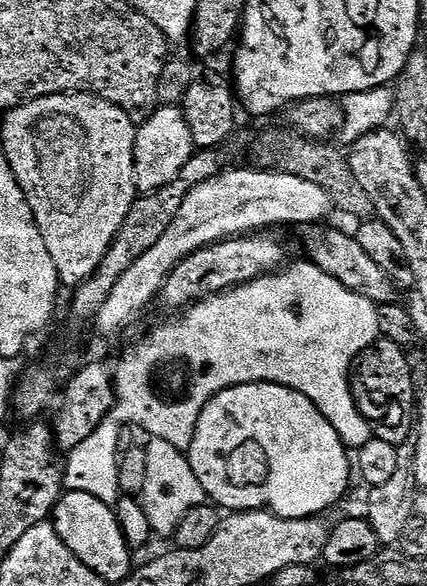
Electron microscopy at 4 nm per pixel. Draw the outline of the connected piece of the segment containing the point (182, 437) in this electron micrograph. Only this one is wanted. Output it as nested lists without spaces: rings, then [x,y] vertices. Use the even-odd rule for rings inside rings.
[[[302,261],[291,267],[278,269],[271,275],[260,275],[255,281],[245,283],[242,287],[234,287],[224,295],[210,295],[208,299],[194,303],[182,314],[185,315],[182,319],[159,328],[154,335],[146,337],[145,343],[139,344],[134,351],[127,352],[122,357],[121,364],[115,367],[113,386],[117,392],[117,402],[103,425],[99,425],[99,429],[95,429],[95,433],[91,433],[87,441],[68,452],[67,462],[63,467],[64,486],[70,491],[91,493],[91,497],[99,497],[99,501],[104,503],[116,504],[123,495],[121,486],[117,483],[119,448],[122,446],[121,430],[128,423],[138,423],[146,431],[146,436],[162,439],[175,445],[175,449],[188,452],[195,437],[195,425],[199,425],[199,417],[205,406],[220,391],[244,383],[278,383],[303,393],[303,397],[310,399],[319,409],[319,413],[323,413],[323,417],[327,417],[327,421],[335,425],[335,433],[339,433],[346,448],[359,449],[367,445],[367,441],[374,439],[373,424],[362,413],[354,388],[353,391],[349,388],[349,370],[352,369],[353,362],[360,355],[362,358],[380,336],[378,304],[347,289],[347,285],[339,285],[335,277],[327,277],[323,269],[311,262]],[[163,353],[171,357],[184,357],[196,366],[195,385],[187,409],[179,405],[166,405],[154,394],[152,360],[160,358]]]

